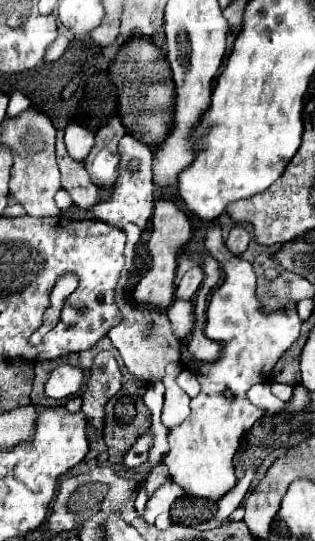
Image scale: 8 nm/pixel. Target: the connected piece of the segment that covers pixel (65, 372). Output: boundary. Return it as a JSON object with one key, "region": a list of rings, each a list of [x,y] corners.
{"region":[[[61,365],[53,369],[51,377],[45,383],[45,395],[61,399],[61,397],[71,397],[77,395],[83,387],[83,371],[79,367],[69,367]]]}

